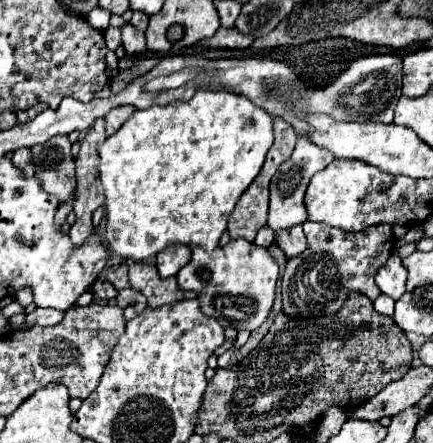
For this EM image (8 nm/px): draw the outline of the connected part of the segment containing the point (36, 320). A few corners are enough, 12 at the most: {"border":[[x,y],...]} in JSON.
{"border":[[35,308],[25,316],[23,328],[55,326],[63,312]]}

